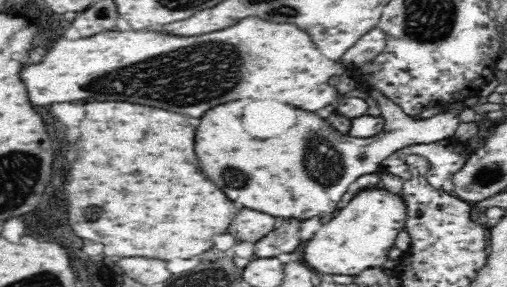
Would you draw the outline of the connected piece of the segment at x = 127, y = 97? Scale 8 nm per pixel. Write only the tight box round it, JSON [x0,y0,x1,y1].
[22,17,348,117]

